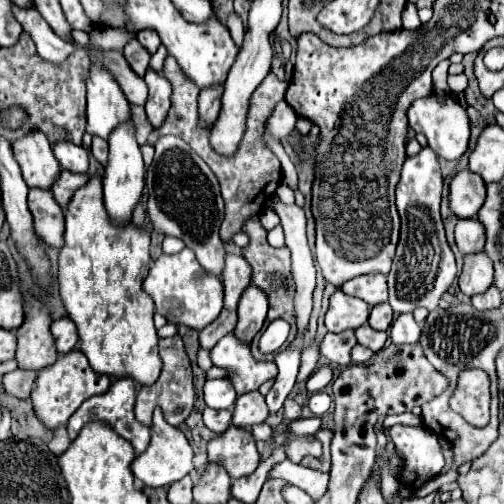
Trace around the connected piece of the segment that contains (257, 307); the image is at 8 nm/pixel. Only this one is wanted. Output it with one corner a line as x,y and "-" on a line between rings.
249,284
249,288
243,292
241,300
239,300
239,322
235,328
235,338
243,344
249,344
253,340
253,336
261,330
265,316
267,316
267,296
265,292
259,292
259,288
255,288
255,284

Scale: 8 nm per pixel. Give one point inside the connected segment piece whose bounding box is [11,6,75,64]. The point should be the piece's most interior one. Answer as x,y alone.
49,45

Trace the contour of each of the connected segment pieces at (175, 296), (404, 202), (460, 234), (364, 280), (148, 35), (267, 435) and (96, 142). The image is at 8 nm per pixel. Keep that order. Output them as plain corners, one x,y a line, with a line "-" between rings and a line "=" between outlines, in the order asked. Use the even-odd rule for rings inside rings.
183,248
177,254
161,254
153,262
153,268
143,282
143,290
153,298
155,310
161,316
165,316
173,324
185,324
193,330
203,330
223,310
221,280
205,272
189,248
=
421,148
419,154
407,156
401,180
397,184
397,210
401,216
401,238
397,244
395,264
389,272
389,304
395,316
413,312
417,306
435,310
443,292
449,290
457,276
455,256
445,240
439,214
443,176
435,152
=
459,220
455,226
455,242
461,254
475,254
483,250
485,228
475,220
=
365,274
347,280
341,290
349,296
365,300
369,306
387,302
387,276
385,274
=
141,30
137,34
137,40
149,50
149,54
155,54
157,48
161,46
161,40
159,40
159,34
155,30
=
267,422
255,424
251,432
253,432
255,440
261,440
261,442
269,442
269,440
273,440
273,428
271,428
=
93,138
91,154
93,154
101,164
105,164
105,162
107,162
107,142
101,140
101,138

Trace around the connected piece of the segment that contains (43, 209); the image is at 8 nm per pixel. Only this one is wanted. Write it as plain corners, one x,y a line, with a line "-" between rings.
29,190
29,208
35,218
35,232
37,236
53,246
63,246
63,232
65,232
65,218
61,206
55,202
51,190

